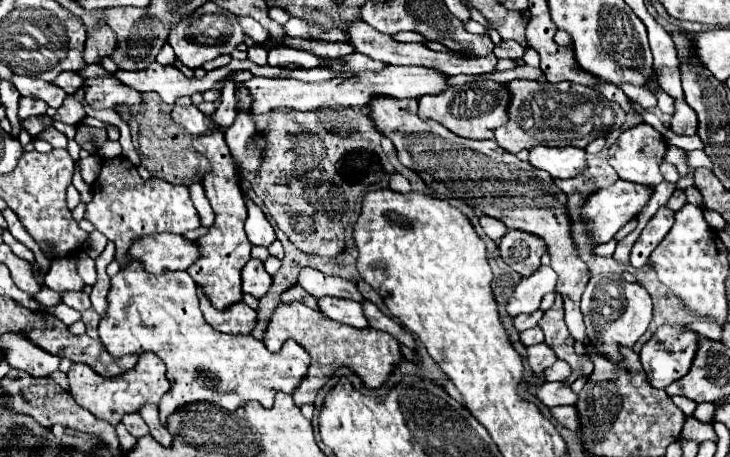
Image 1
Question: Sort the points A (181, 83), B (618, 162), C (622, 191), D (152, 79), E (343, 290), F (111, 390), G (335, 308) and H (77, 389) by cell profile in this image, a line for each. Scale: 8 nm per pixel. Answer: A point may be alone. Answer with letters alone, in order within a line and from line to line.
A D
B
C
E
F H
G

